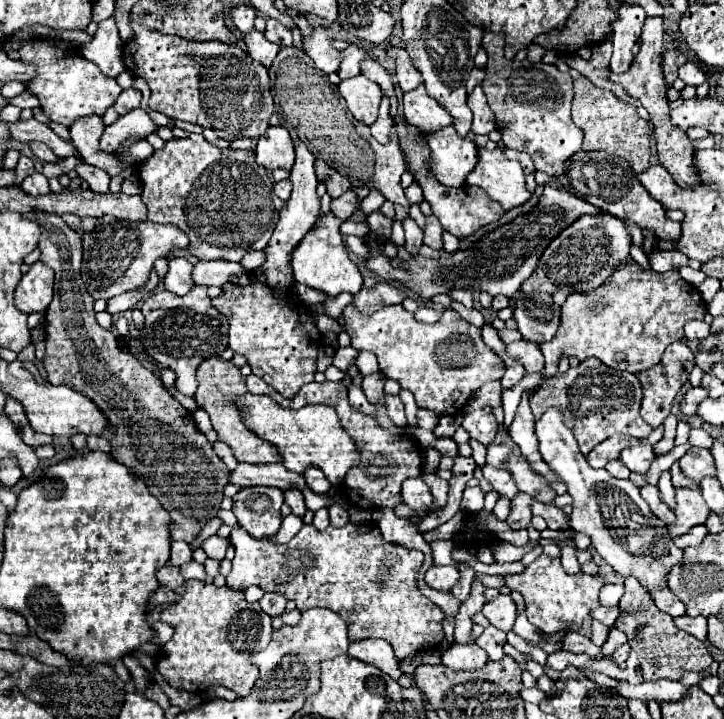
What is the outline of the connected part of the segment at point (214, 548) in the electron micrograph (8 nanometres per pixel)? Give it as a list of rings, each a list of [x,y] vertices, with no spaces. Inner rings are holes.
[[[213,535],[213,537],[205,539],[201,547],[203,547],[203,551],[207,553],[207,557],[221,561],[221,559],[225,557],[225,551],[227,551],[227,547],[229,547],[229,541],[223,539],[223,537],[219,537],[219,535]]]

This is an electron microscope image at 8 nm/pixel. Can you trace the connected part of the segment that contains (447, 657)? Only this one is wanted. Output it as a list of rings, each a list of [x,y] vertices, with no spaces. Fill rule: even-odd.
[[[453,643],[441,657],[443,665],[447,665],[449,669],[479,669],[483,667],[489,659],[487,653],[477,645],[477,643],[467,643],[467,645],[457,645]]]

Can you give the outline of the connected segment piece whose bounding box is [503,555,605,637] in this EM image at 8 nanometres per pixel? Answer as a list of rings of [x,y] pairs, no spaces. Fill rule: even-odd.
[[[539,555],[525,571],[517,575],[503,575],[505,585],[513,591],[519,591],[525,597],[527,605],[527,619],[545,635],[557,633],[561,629],[577,631],[585,637],[591,635],[591,609],[599,607],[599,589],[605,581],[599,575],[585,575],[575,573],[569,575],[561,567],[559,559],[551,559],[547,555]]]

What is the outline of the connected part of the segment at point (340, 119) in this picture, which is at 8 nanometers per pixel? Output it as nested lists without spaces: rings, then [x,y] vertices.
[[[295,45],[283,47],[279,51],[275,63],[269,69],[269,77],[275,111],[279,113],[281,125],[291,133],[291,137],[301,139],[313,155],[345,175],[353,187],[369,187],[381,191],[387,201],[393,201],[397,221],[407,217],[409,203],[401,189],[401,175],[406,170],[406,163],[395,137],[395,125],[391,127],[389,143],[383,145],[373,139],[369,127],[353,119],[353,115],[345,107],[345,99],[339,95],[339,91],[335,91],[335,85],[331,87],[327,75],[321,73],[311,63],[307,53],[297,49]]]

